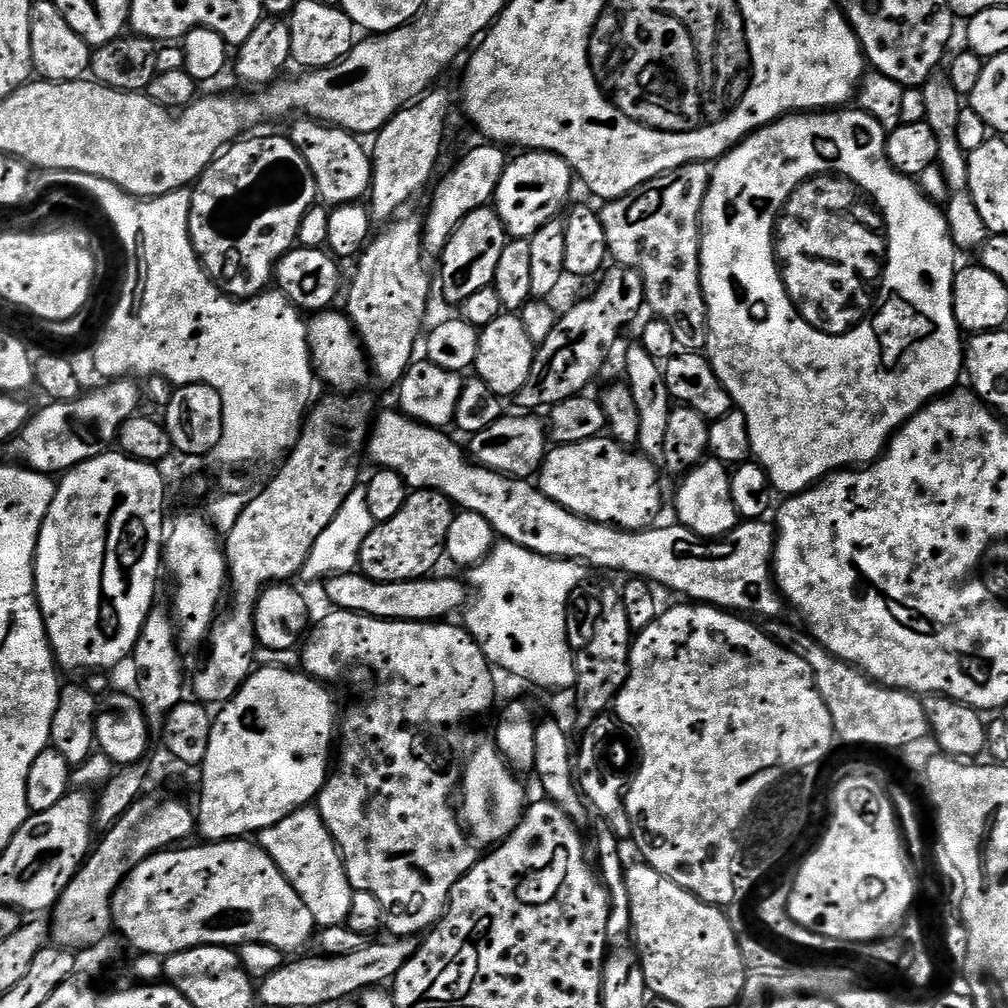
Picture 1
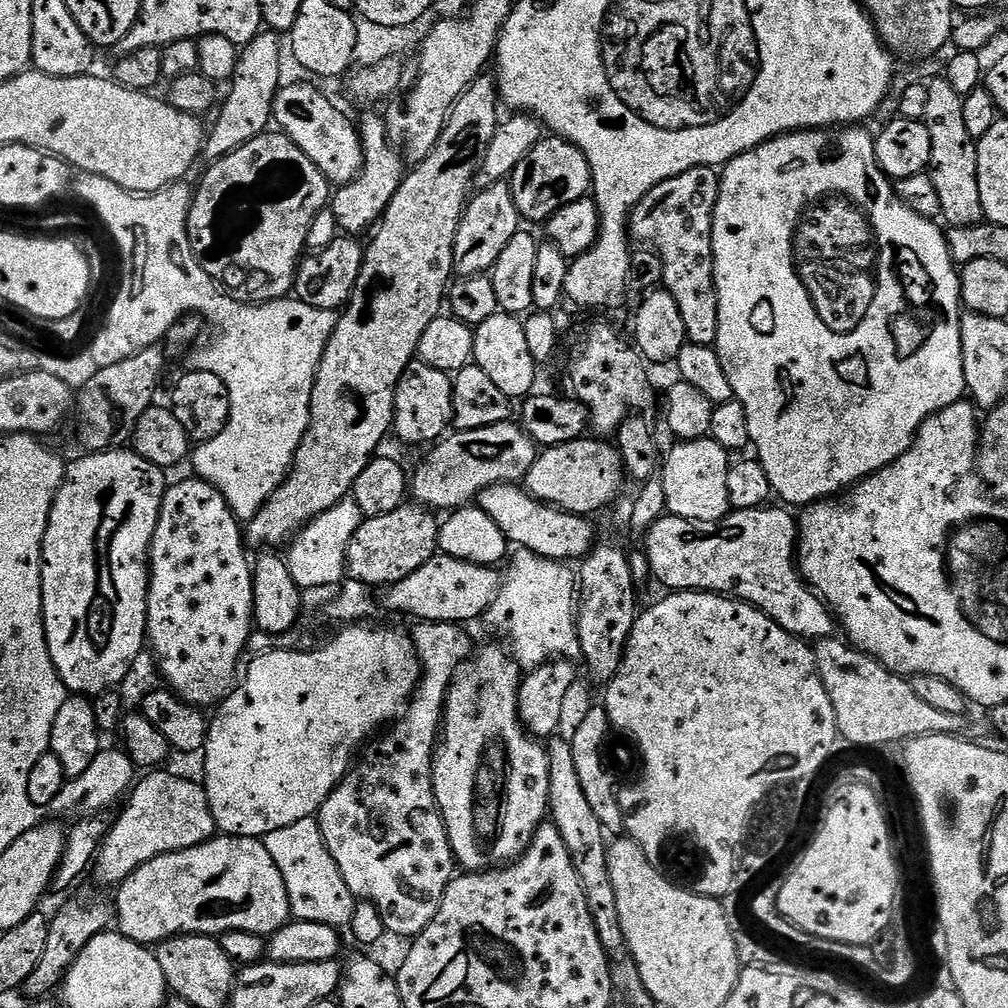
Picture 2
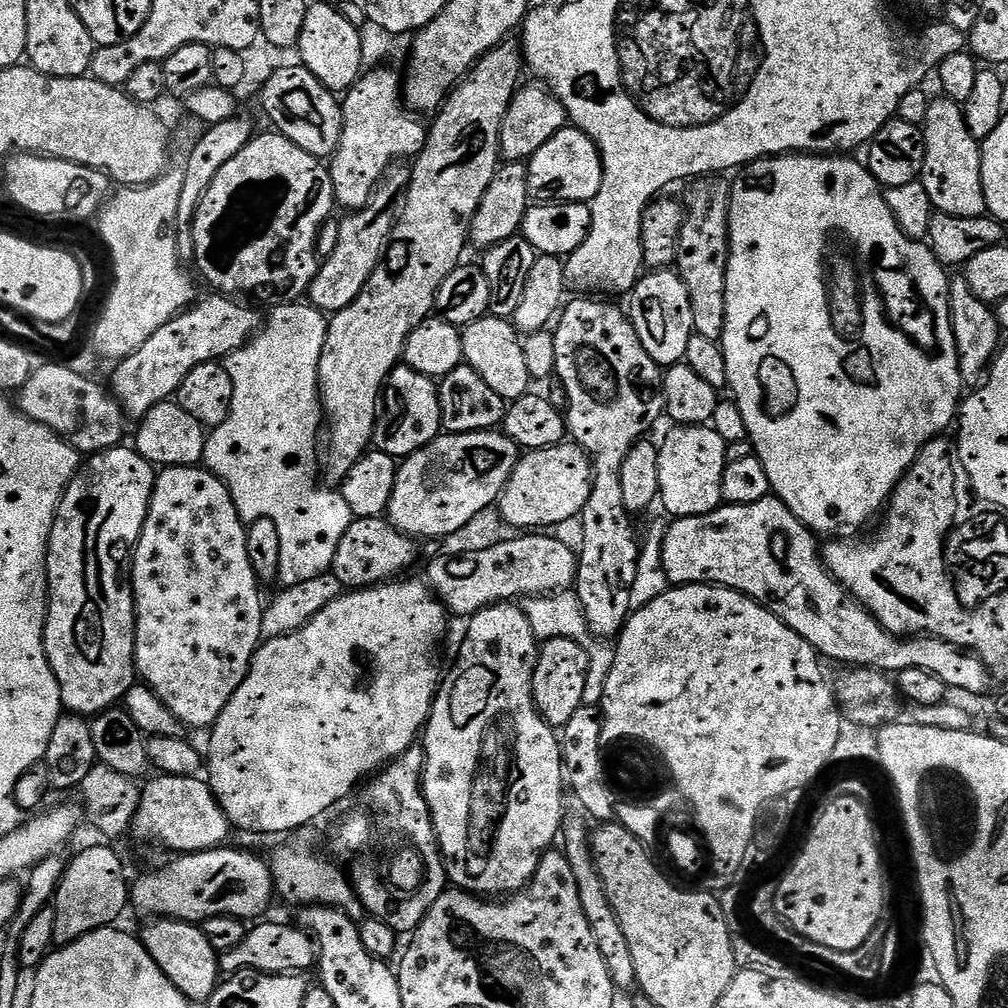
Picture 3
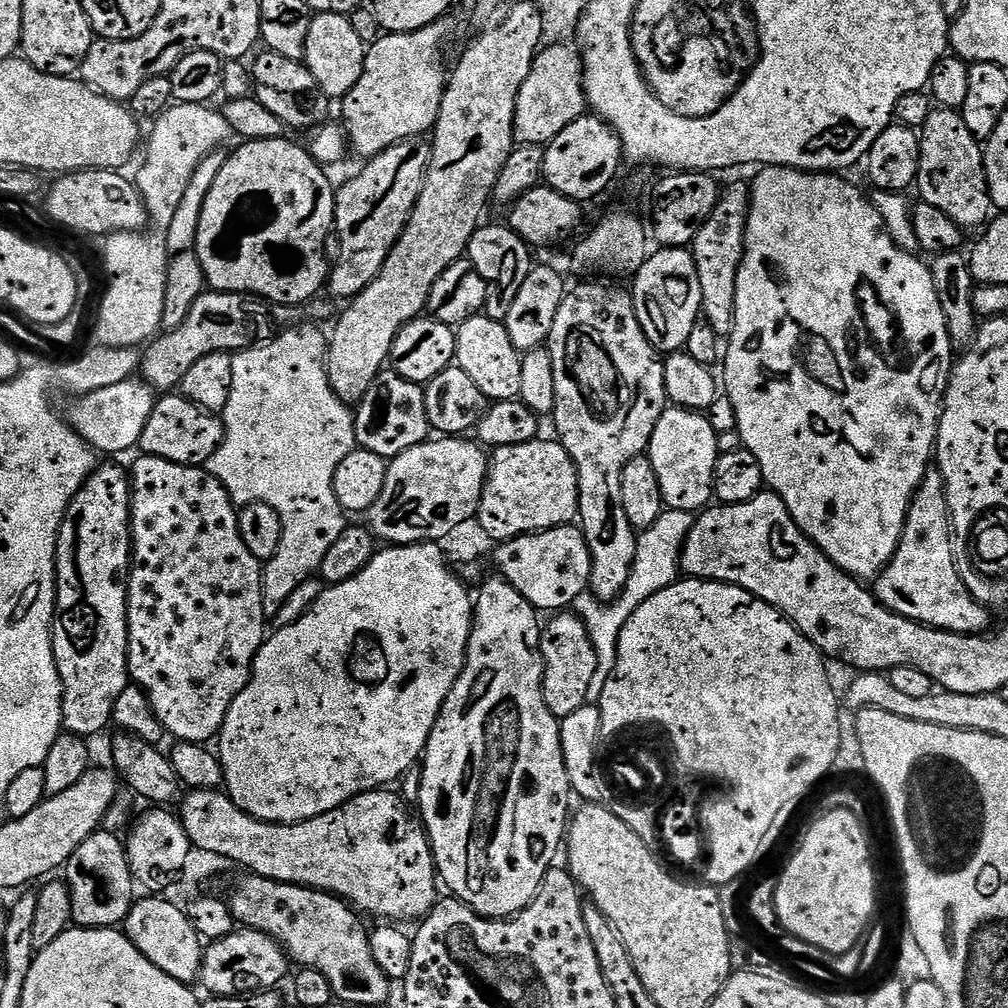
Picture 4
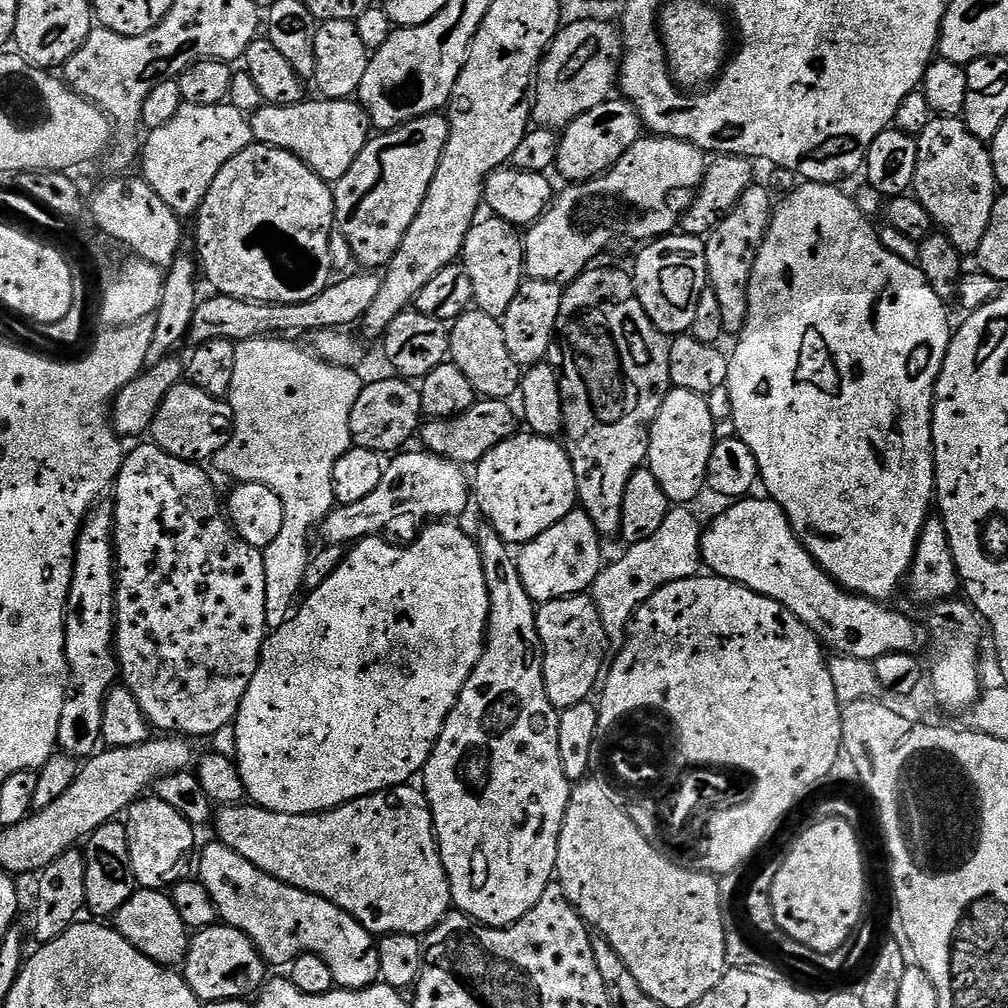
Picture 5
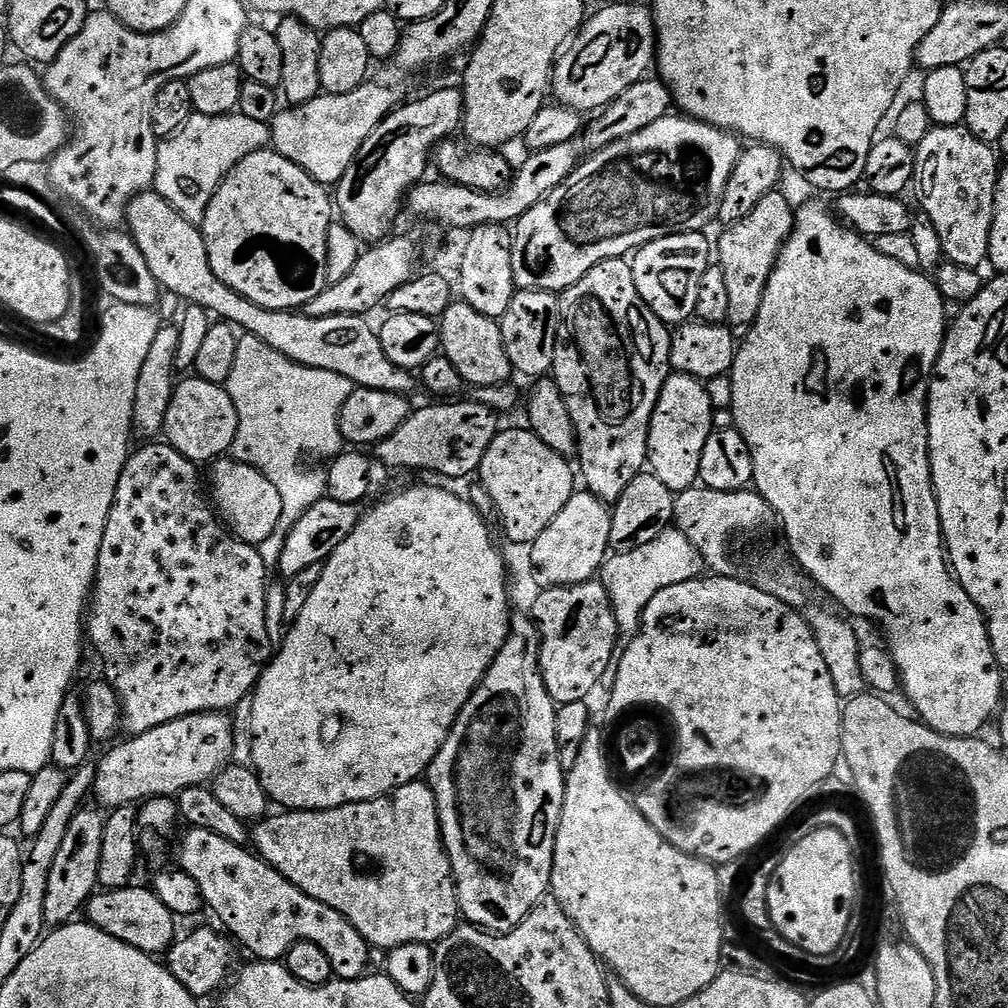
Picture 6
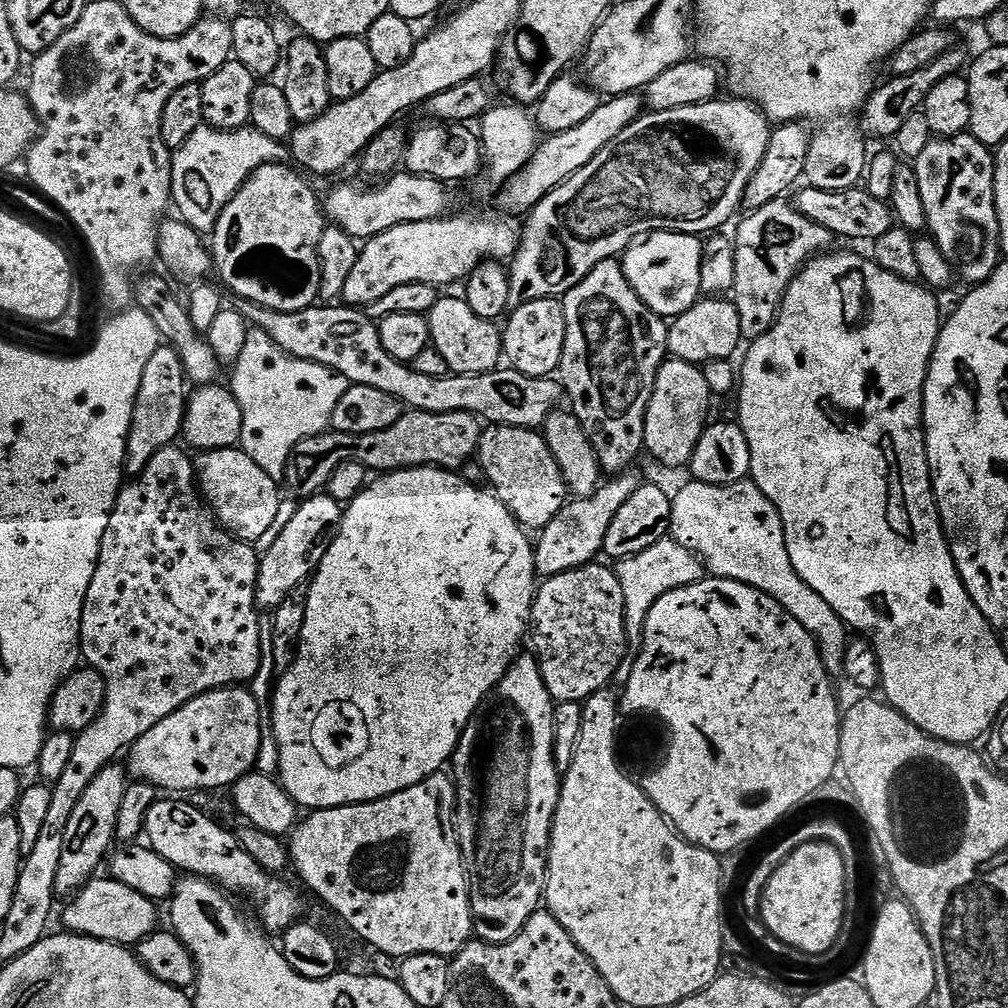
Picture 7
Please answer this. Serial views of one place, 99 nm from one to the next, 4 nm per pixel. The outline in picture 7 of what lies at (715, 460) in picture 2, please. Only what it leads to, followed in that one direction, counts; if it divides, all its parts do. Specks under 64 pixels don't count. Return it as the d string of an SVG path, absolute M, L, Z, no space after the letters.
M671 358L665 359L658 370L652 397L644 419L644 447L660 464L668 468L691 465L692 455L709 423L708 403L714 397L710 386L706 386L703 371L690 362Z

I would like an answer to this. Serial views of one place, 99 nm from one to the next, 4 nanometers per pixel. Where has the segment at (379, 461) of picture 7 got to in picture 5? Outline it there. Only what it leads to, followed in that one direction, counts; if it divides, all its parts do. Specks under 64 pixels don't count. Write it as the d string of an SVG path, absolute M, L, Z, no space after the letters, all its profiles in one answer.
M480 398L474 406L470 406L470 410L466 410L466 414L458 414L449 420L428 420L422 428L423 447L436 456L452 460L458 465L475 466L487 452L498 446L498 442L517 435L518 412L510 405L508 400Z

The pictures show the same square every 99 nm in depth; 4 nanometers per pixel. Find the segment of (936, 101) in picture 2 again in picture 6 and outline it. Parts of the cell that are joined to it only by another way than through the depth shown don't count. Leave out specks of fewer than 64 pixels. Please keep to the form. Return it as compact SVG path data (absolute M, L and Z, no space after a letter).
M933 127L922 142L915 145L916 179L923 215L934 222L942 238L945 257L963 268L979 269L988 258L990 230L994 222L996 193L996 156L993 145L984 144L967 127Z

